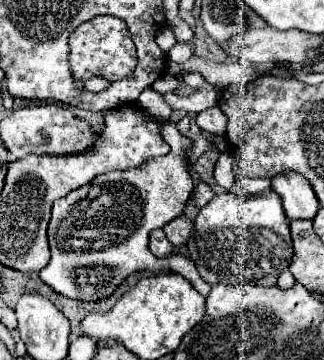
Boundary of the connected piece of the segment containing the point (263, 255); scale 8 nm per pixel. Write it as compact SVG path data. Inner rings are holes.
M265 190L257 196L237 196L233 192L213 196L199 210L187 248L189 258L207 284L275 284L293 256L289 220L279 202L279 194Z

